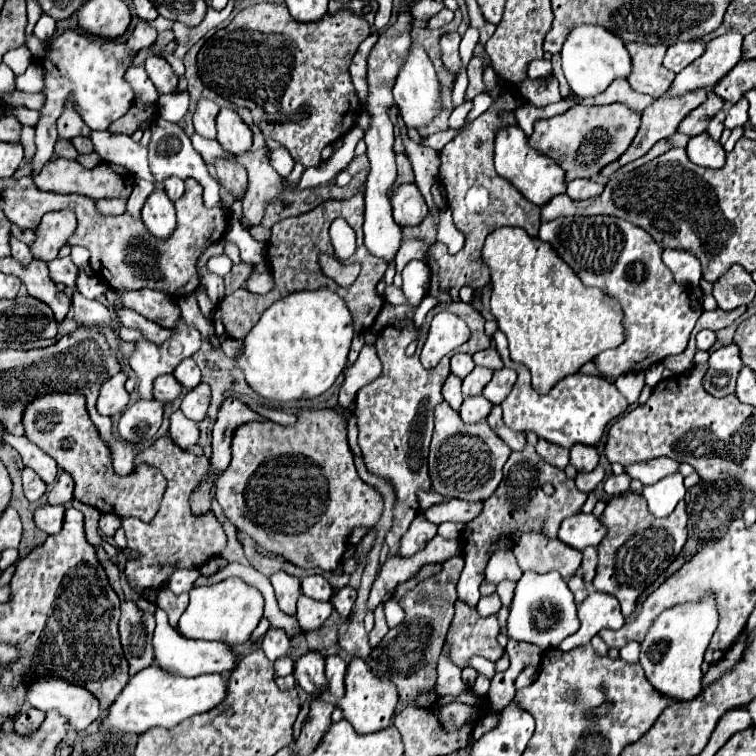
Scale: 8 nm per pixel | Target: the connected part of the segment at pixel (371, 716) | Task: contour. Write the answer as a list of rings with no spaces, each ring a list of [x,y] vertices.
[[[352,659],[348,665],[344,683],[346,683],[346,695],[338,703],[338,707],[344,711],[344,719],[352,723],[356,733],[366,735],[366,733],[376,733],[390,727],[398,705],[398,691],[390,681],[378,679],[376,675],[372,675],[368,665],[362,659]]]

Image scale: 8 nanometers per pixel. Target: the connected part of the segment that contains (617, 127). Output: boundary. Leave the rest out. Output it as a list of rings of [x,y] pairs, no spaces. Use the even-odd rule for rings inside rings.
[[[622,103],[610,105],[574,105],[562,115],[554,115],[550,119],[538,119],[534,123],[534,133],[528,137],[528,145],[546,153],[546,157],[554,159],[566,173],[566,181],[574,179],[592,179],[602,167],[616,161],[636,137],[640,125],[640,115],[630,111]]]

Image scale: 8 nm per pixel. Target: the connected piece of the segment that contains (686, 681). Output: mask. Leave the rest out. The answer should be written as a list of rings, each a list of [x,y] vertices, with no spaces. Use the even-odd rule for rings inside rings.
[[[704,593],[696,603],[682,603],[666,609],[662,617],[654,621],[640,651],[640,665],[654,689],[680,701],[694,699],[702,691],[702,661],[716,629],[718,603],[714,593]]]

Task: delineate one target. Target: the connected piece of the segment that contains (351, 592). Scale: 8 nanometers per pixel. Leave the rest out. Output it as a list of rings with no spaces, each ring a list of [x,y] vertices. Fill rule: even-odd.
[[[344,587],[340,591],[336,591],[330,599],[330,603],[334,605],[334,609],[342,615],[342,617],[348,617],[350,611],[352,611],[352,605],[356,601],[356,589],[352,587]]]

